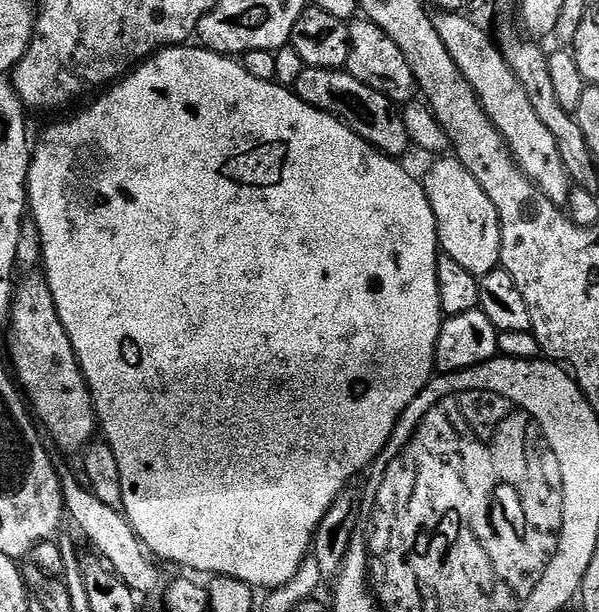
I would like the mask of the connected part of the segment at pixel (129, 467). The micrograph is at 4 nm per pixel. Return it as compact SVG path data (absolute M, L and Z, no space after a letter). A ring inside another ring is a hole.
M202 46L191 47L164 48L155 53L118 82L110 85L100 95L104 96L93 101L84 112L77 113L72 120L49 125L40 134L39 141L36 139L33 144L31 169L27 175L29 216L37 222L37 230L41 236L42 275L53 294L61 326L65 326L65 334L69 334L69 342L73 342L73 350L77 354L77 362L81 366L85 382L91 387L91 401L95 404L95 419L101 429L102 439L112 448L113 455L117 458L123 495L121 512L139 536L143 547L148 553L155 556L157 554L163 560L172 560L175 564L184 564L195 572L207 572L212 577L240 579L255 590L274 590L284 588L295 577L297 570L301 570L301 562L305 562L312 551L315 532L321 526L321 518L325 518L329 506L333 506L333 502L354 481L351 479L358 472L366 473L370 469L387 445L403 411L422 394L423 389L436 375L437 338L445 319L437 290L437 262L441 255L439 235L422 183L416 177L414 180L399 165L398 159L388 156L386 152L378 152L373 145L353 134L353 130L349 130L349 126L345 126L337 118L301 102L301 98L290 87L277 84L274 80L253 78L253 74L249 74L249 70L245 70L238 59L223 56L220 52L210 52Z

